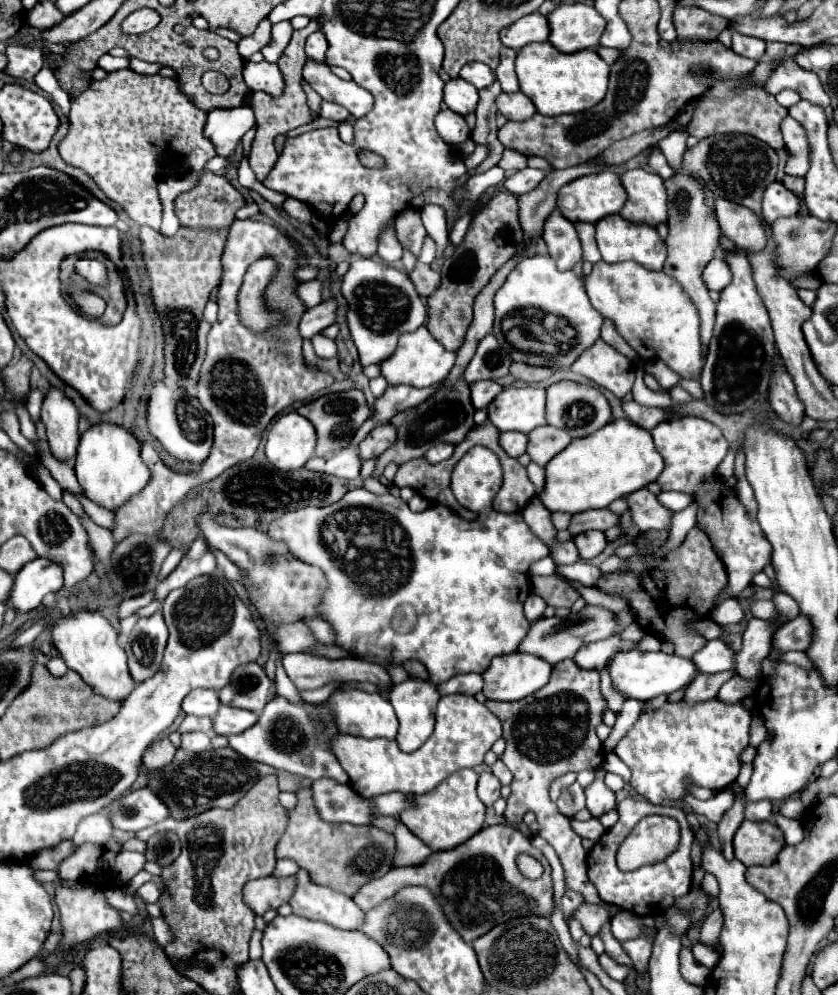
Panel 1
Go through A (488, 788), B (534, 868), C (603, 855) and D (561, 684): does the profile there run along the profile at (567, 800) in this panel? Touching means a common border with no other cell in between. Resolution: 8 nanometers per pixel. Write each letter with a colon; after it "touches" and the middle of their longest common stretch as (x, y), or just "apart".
A: apart
B: apart
C: apart
D: touches (561, 811)

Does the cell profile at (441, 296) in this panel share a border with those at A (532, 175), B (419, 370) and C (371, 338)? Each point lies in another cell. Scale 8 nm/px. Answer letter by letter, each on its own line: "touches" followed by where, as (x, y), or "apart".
A: touches (511, 193)
B: touches (438, 341)
C: touches (427, 311)

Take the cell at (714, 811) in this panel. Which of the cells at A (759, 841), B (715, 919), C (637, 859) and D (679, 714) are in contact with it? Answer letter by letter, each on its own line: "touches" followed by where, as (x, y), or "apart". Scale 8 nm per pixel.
A: apart
B: apart
C: apart
D: touches (722, 789)

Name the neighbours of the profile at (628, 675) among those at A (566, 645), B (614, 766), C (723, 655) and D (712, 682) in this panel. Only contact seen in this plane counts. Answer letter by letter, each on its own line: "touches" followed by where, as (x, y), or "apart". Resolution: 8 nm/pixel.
A: apart
B: apart
C: touches (696, 665)
D: touches (692, 680)

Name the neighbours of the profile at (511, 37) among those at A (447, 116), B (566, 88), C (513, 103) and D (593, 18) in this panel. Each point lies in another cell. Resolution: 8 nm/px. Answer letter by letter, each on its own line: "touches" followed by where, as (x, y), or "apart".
A: apart
B: touches (531, 43)
C: apart
D: touches (549, 28)

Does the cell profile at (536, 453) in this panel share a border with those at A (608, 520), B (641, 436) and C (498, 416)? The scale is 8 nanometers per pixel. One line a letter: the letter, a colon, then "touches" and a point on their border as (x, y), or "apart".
A: apart
B: touches (559, 453)
C: touches (536, 427)

